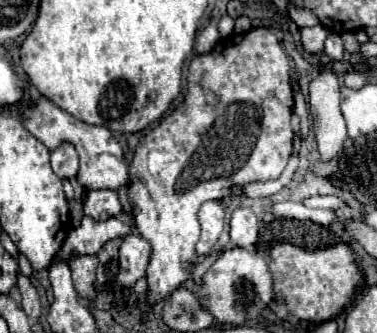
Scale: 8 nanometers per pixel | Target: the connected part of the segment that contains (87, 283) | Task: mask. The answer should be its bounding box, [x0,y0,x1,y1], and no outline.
[69,256,97,300]

